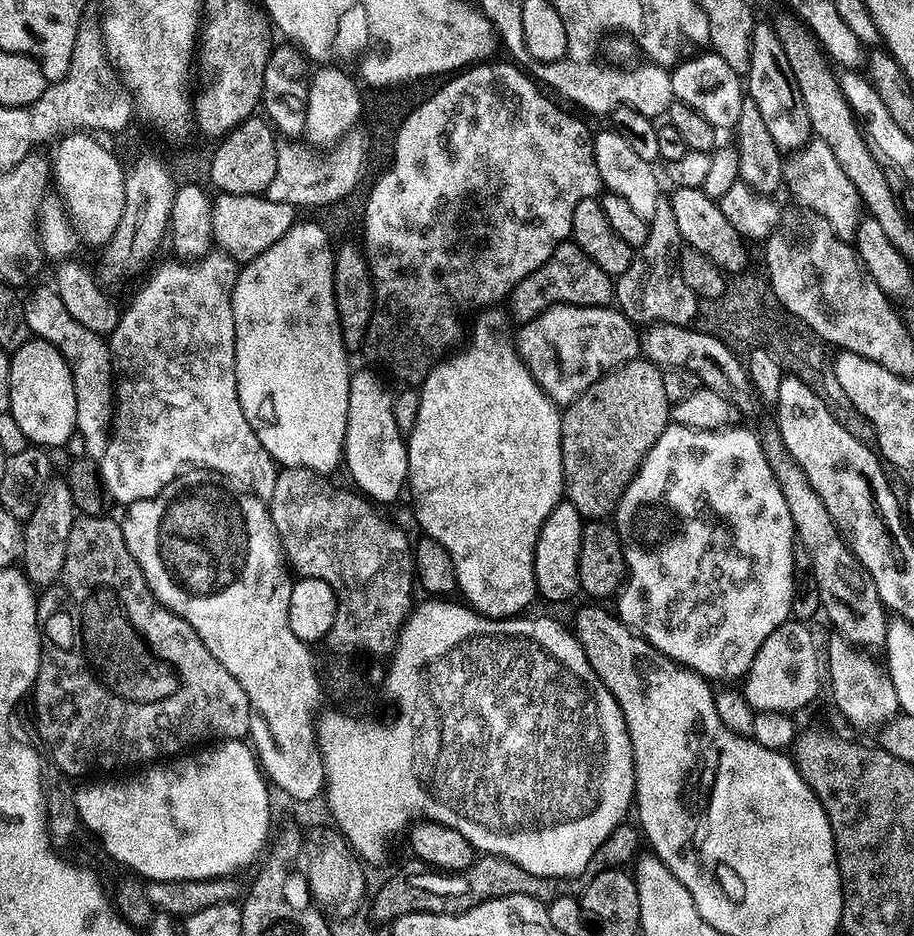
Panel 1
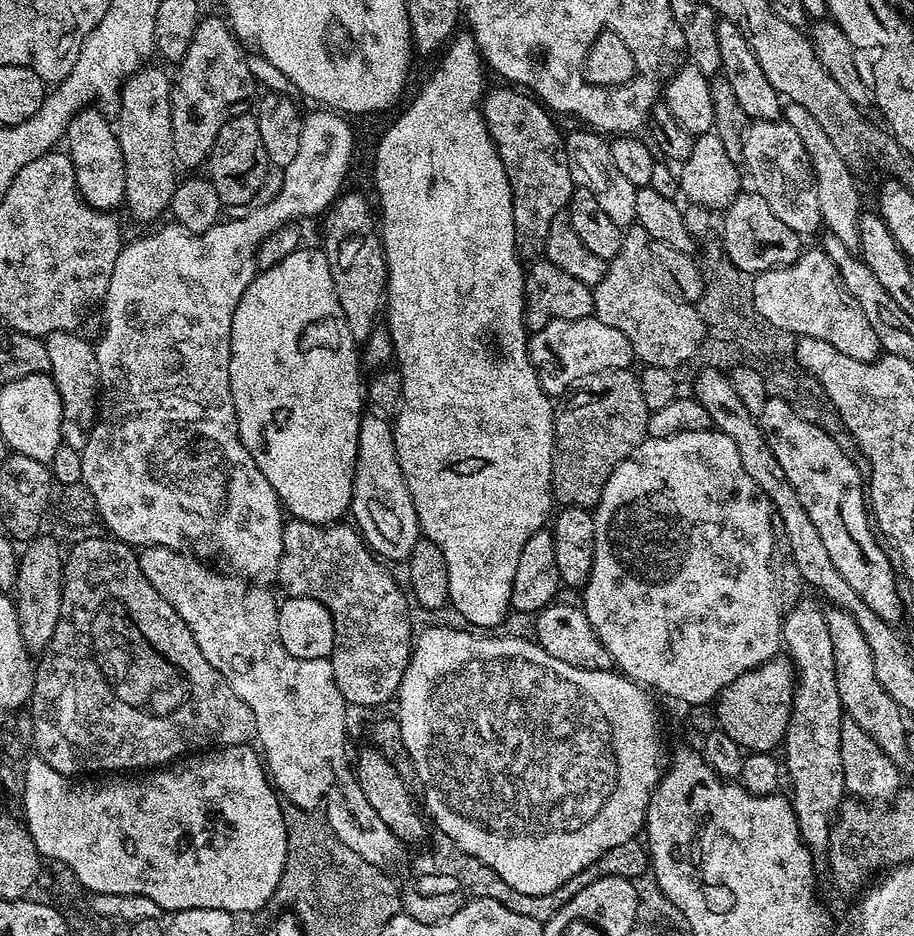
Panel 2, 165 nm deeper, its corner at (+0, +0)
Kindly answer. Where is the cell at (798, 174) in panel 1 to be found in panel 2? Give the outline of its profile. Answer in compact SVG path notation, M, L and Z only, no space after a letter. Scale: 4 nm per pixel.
M783 118L751 121L744 132L742 164L747 179L748 176L752 179L751 191L762 194L770 210L774 210L774 214L778 214L778 218L782 218L790 230L794 230L801 238L808 238L811 232L821 231L824 218L814 187L812 164L794 126L790 126Z

